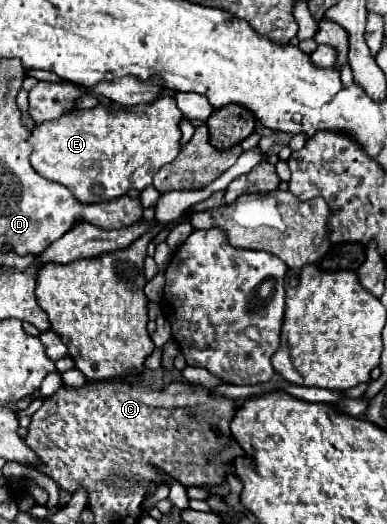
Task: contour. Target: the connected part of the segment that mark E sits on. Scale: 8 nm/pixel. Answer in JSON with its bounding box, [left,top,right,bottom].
[29,105,180,203]

